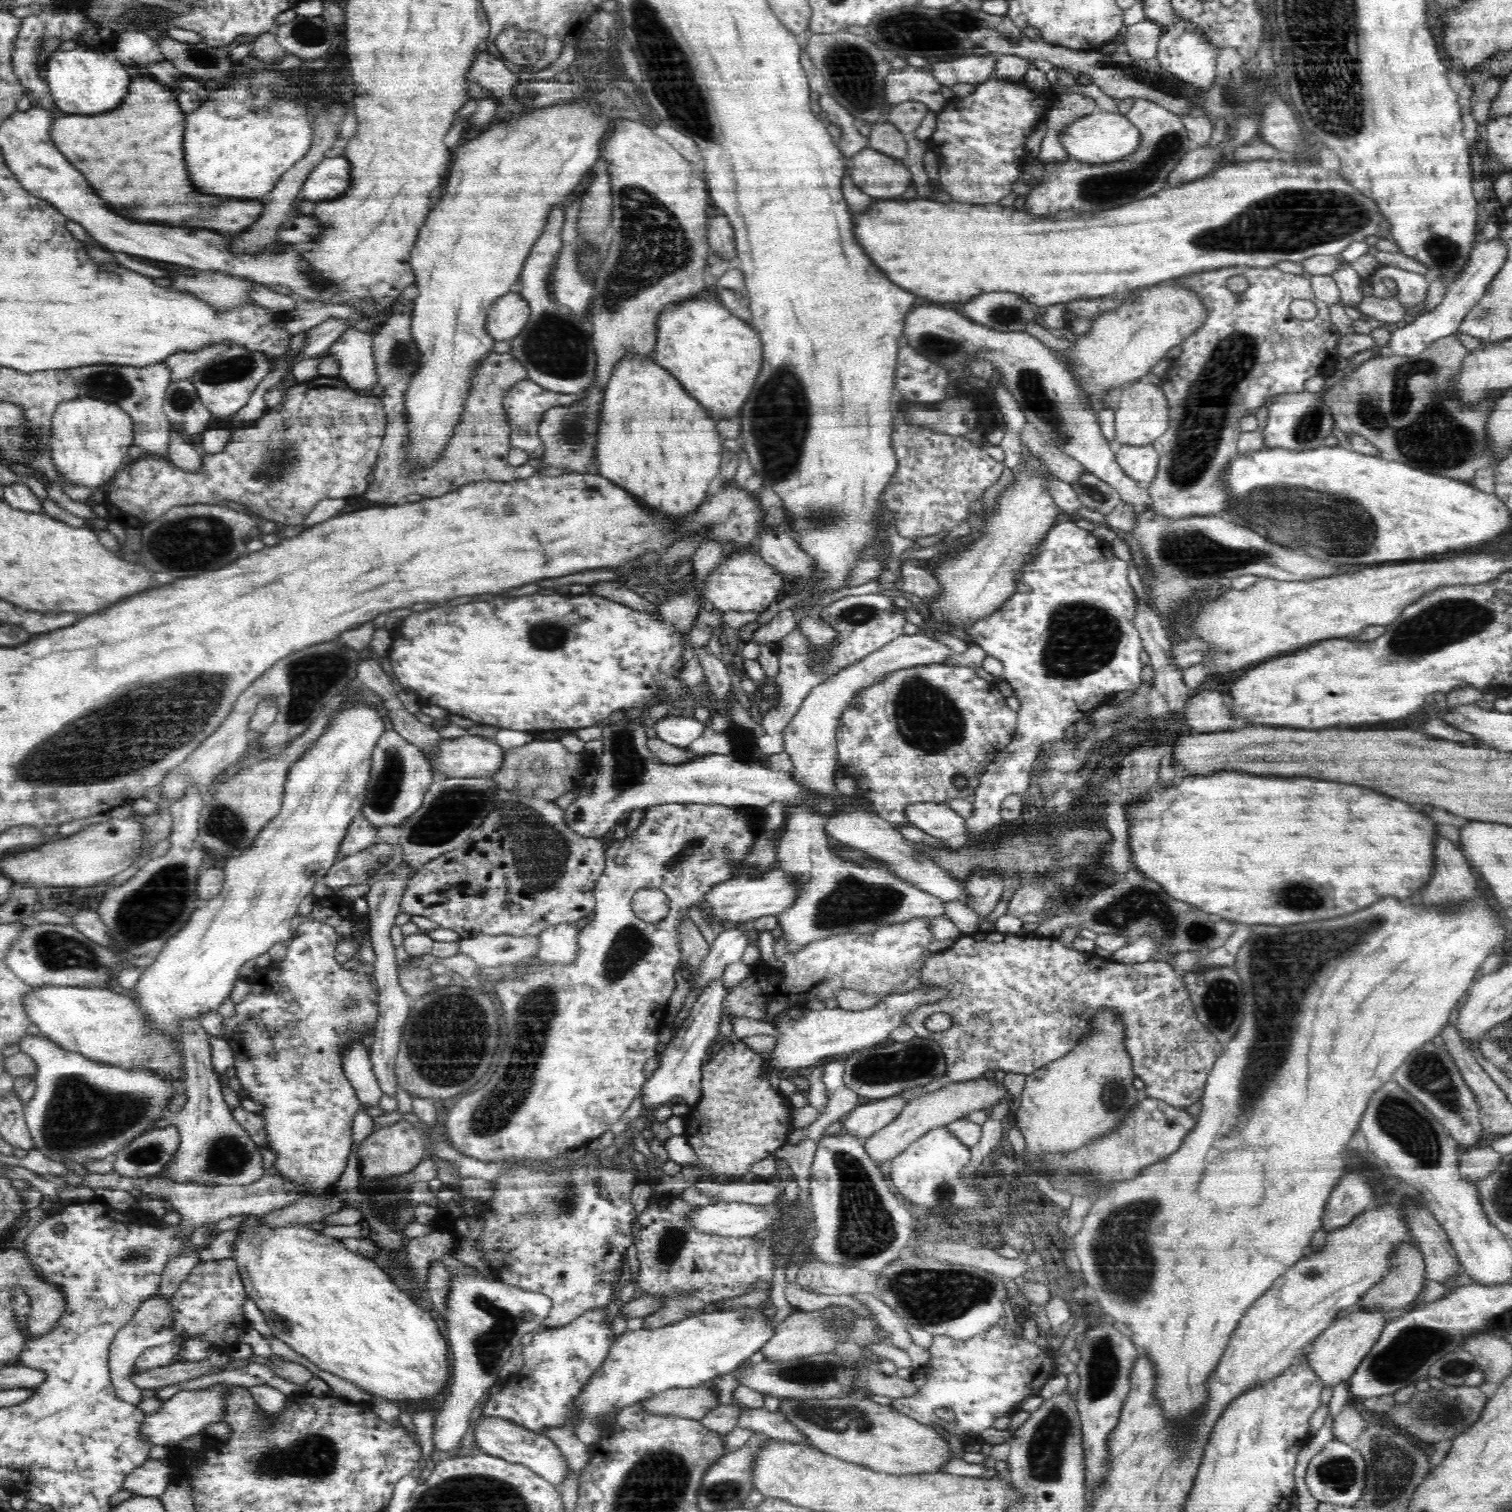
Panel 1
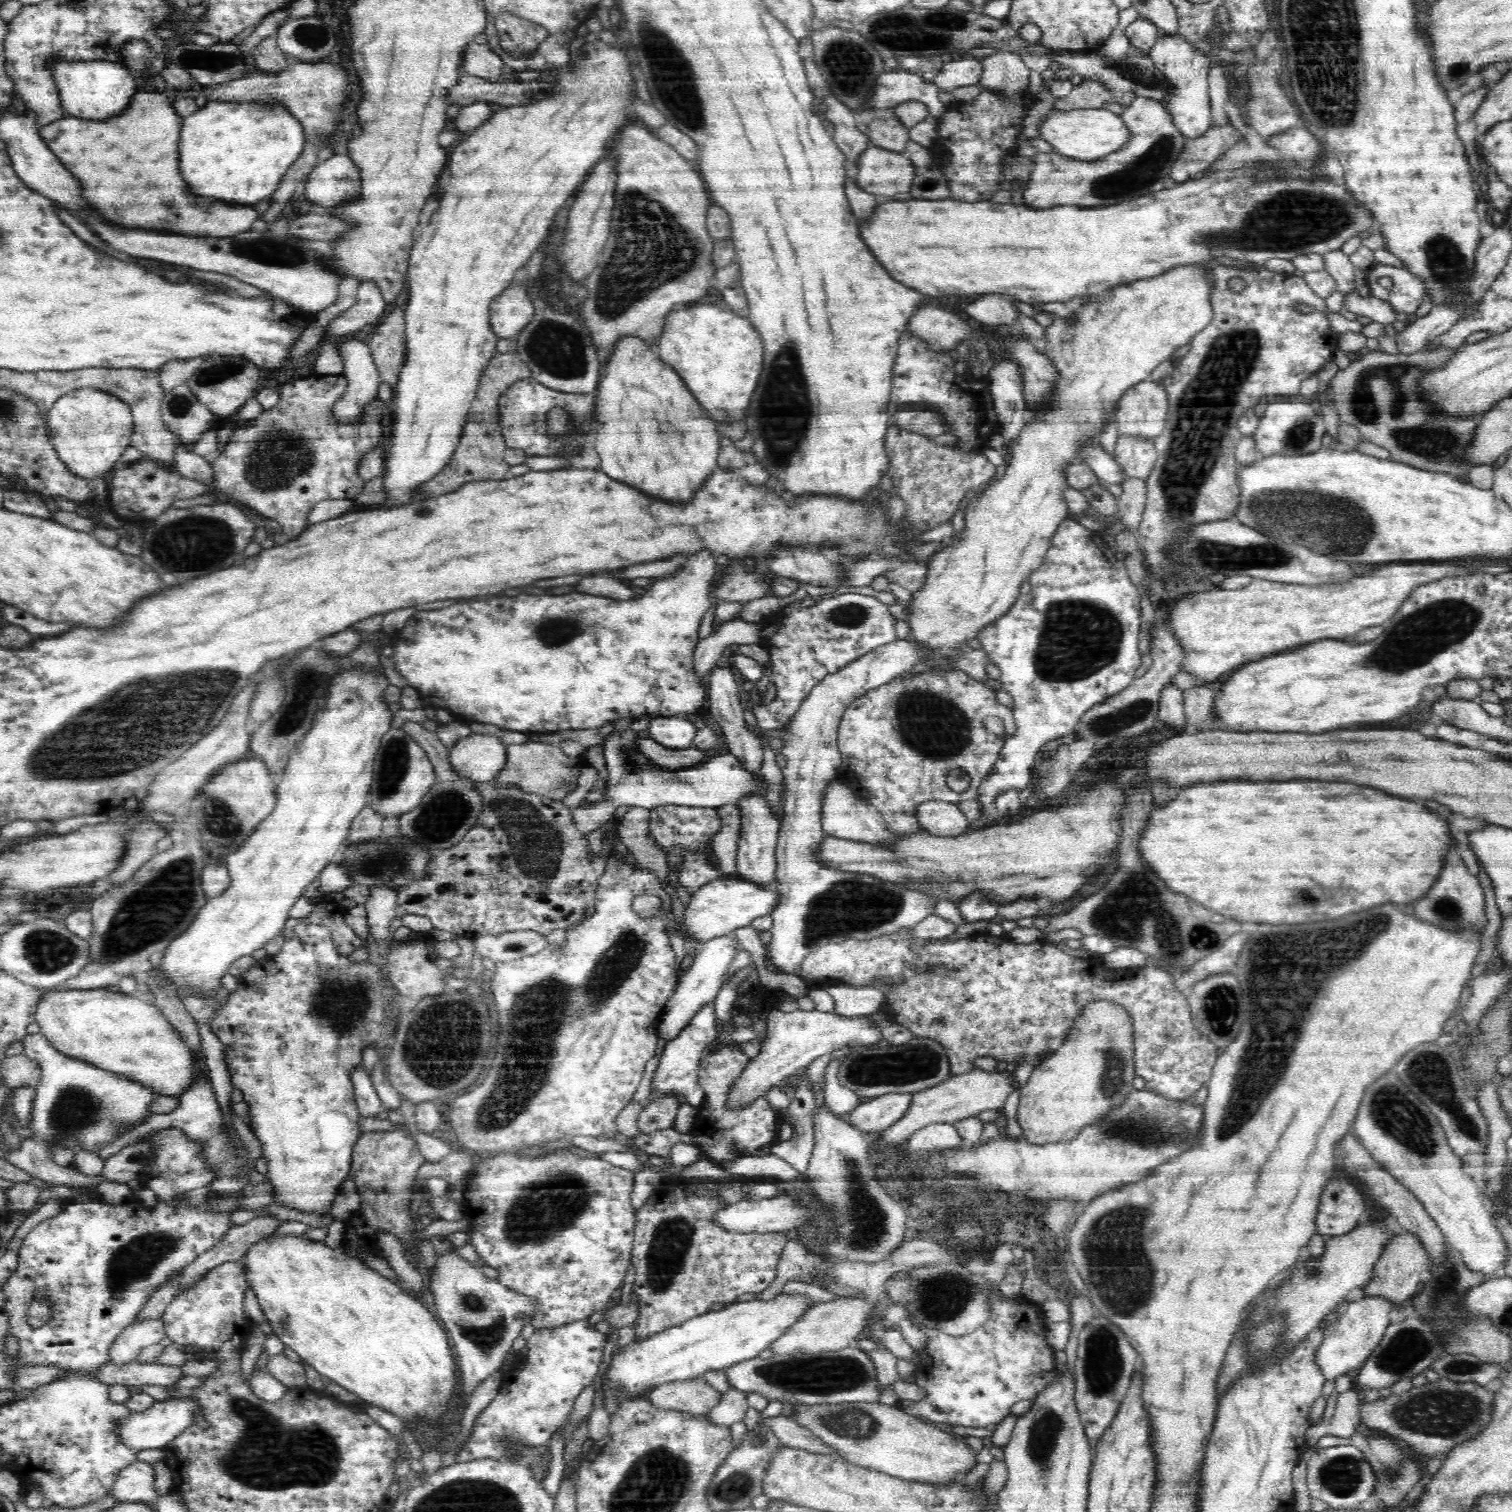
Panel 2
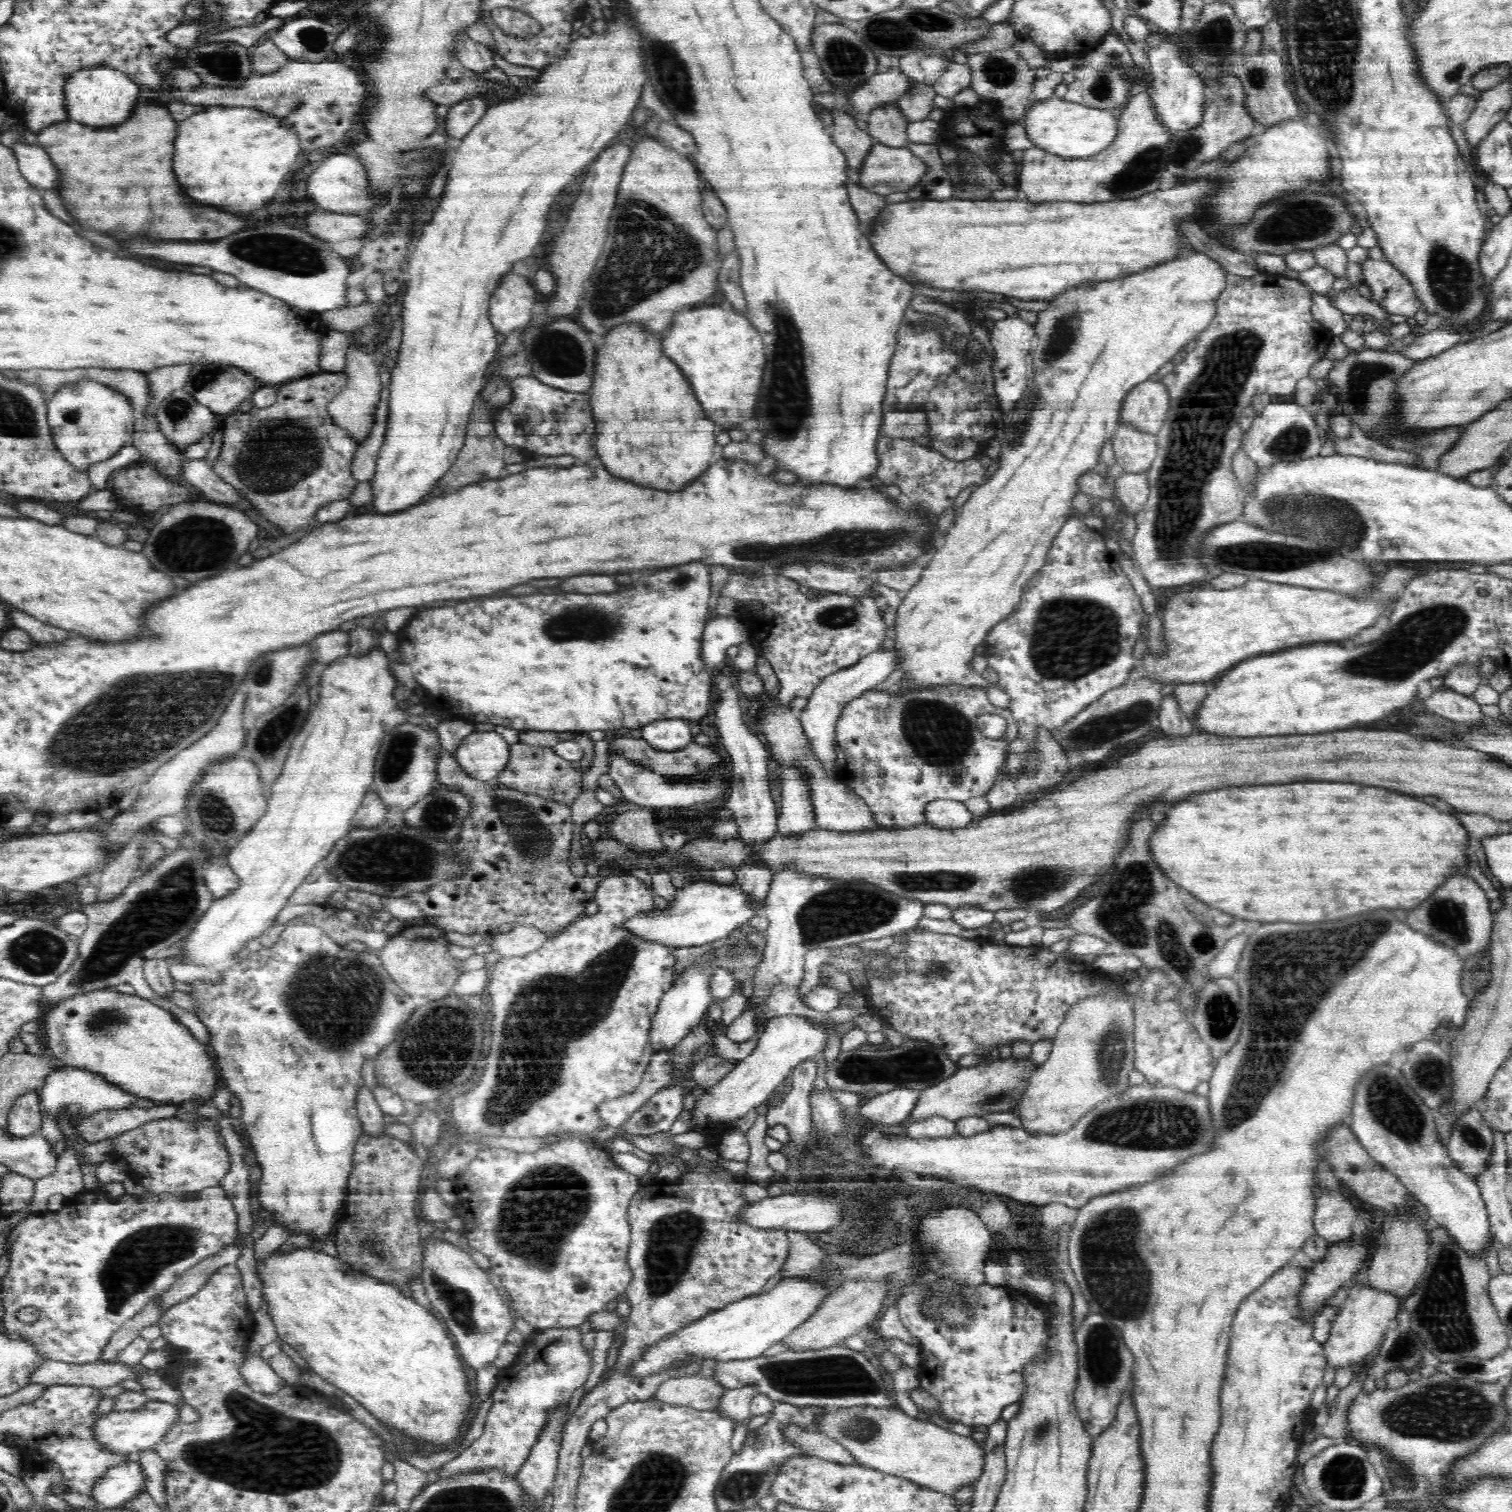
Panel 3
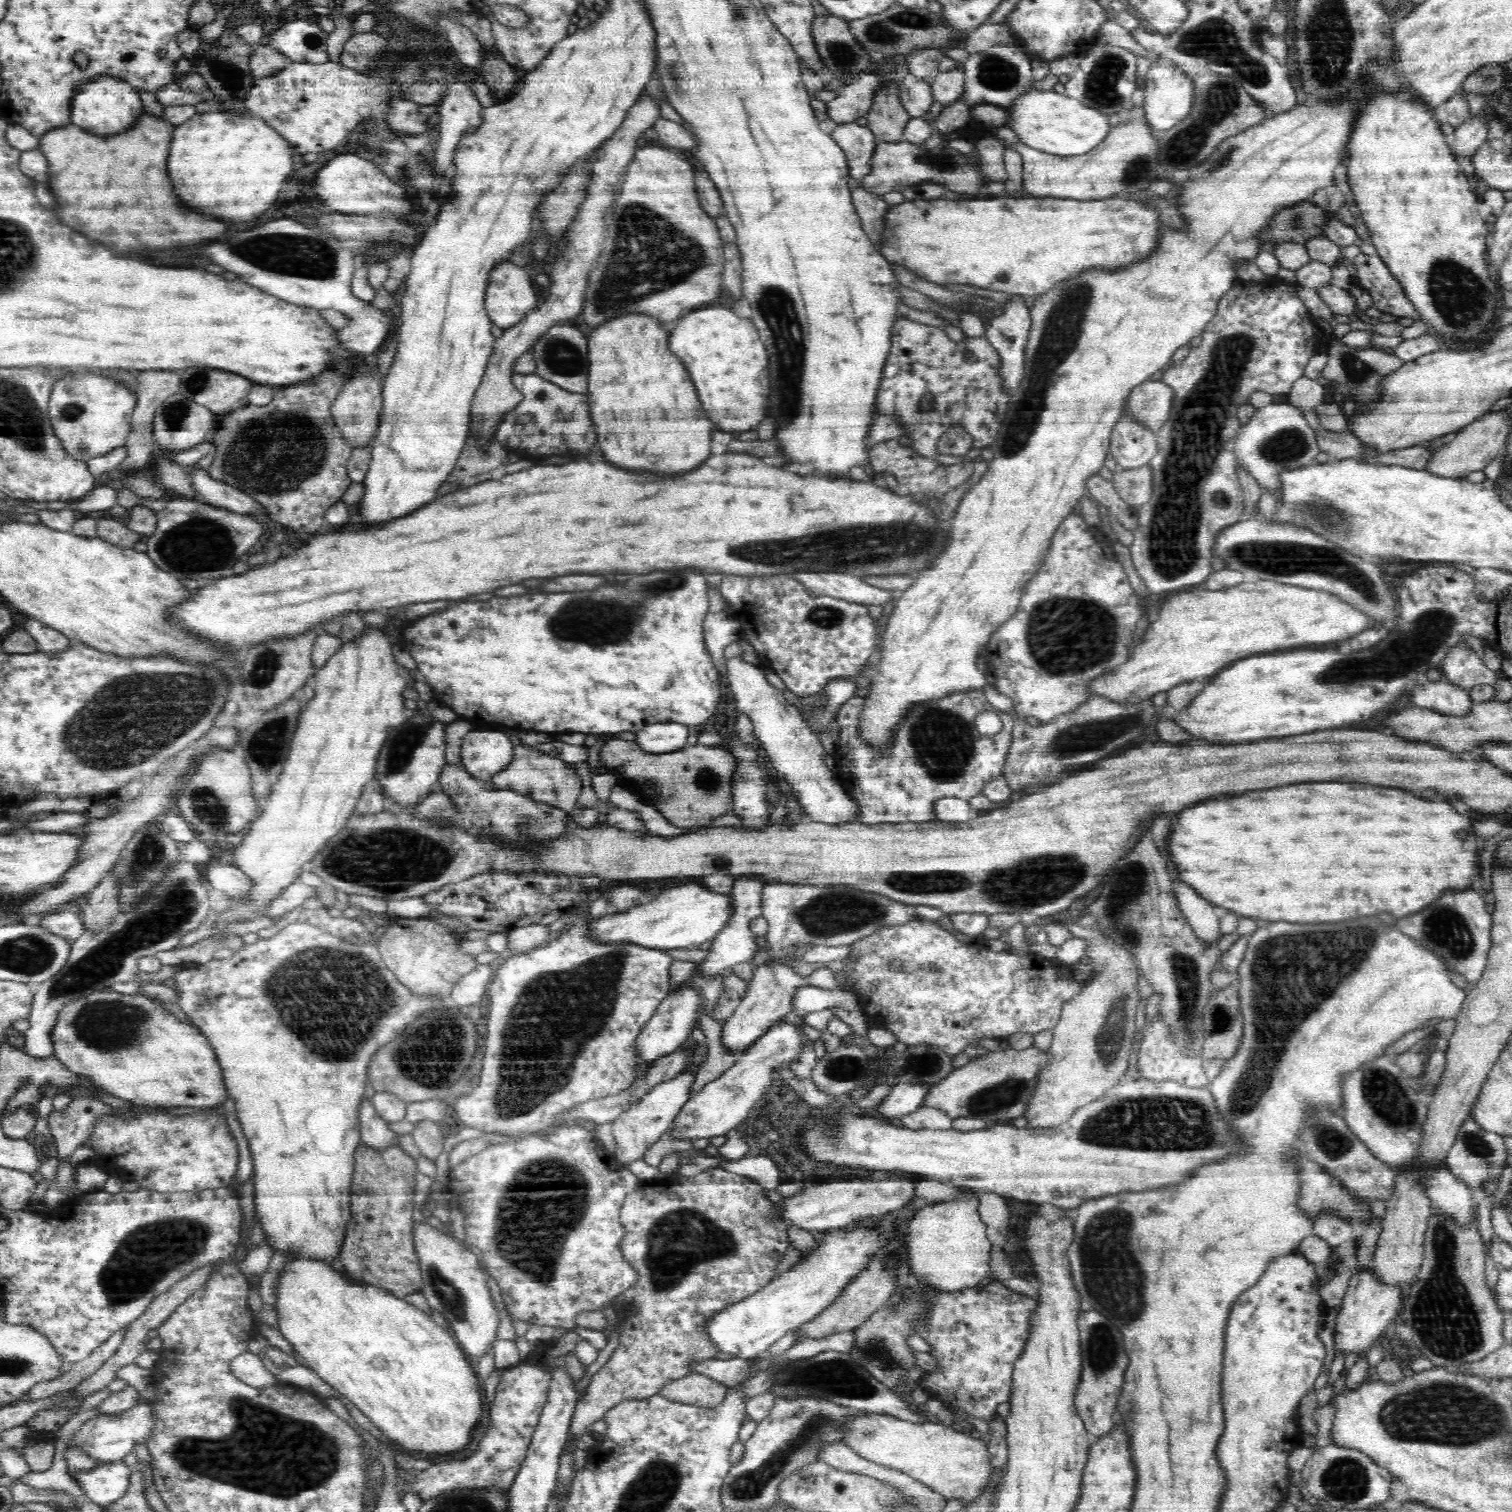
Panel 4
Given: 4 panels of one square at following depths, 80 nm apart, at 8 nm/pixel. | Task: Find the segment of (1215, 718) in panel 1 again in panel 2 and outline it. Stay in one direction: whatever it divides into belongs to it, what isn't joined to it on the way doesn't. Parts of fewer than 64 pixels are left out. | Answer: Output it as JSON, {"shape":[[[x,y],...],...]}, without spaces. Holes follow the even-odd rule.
{"shape":[[[1196,686],[1182,690],[1184,693],[1184,710],[1187,720],[1186,733],[1196,734],[1197,731],[1210,730],[1208,728],[1208,706],[1212,705],[1212,690],[1204,686]]]}

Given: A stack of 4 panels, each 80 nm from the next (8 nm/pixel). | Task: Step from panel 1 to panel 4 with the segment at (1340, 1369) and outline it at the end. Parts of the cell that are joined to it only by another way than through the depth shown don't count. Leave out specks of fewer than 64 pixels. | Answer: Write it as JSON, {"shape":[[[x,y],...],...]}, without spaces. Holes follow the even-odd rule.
{"shape":[[[1370,1266],[1361,1269],[1351,1277],[1343,1297],[1341,1310],[1335,1325],[1334,1350],[1344,1354],[1361,1354],[1376,1340],[1385,1338],[1385,1328],[1394,1321],[1400,1312],[1406,1288],[1400,1284],[1387,1284],[1382,1281]]]}

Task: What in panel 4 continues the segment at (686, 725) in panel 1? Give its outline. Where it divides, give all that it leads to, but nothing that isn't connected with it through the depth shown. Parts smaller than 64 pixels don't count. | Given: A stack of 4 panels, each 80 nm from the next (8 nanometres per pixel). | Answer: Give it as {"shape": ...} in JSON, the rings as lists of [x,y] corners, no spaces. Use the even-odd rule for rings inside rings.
{"shape":[[[650,724],[636,736],[637,746],[648,755],[664,755],[687,746],[688,727],[682,724]]]}

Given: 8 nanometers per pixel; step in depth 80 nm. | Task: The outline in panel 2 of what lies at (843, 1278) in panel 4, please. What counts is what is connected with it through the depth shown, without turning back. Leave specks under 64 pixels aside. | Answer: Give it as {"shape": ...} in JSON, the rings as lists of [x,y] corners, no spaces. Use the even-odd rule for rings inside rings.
{"shape":[[[776,1294],[774,1300],[750,1299],[750,1301],[732,1303],[719,1311],[710,1310],[694,1319],[688,1319],[679,1327],[669,1328],[664,1331],[664,1336],[652,1335],[652,1340],[644,1340],[638,1346],[626,1344],[614,1353],[611,1363],[605,1371],[608,1388],[612,1388],[612,1384],[624,1384],[624,1388],[644,1388],[644,1384],[660,1386],[660,1384],[668,1384],[669,1381],[674,1380],[704,1378],[704,1374],[710,1370],[724,1371],[724,1368],[730,1368],[732,1364],[758,1357],[765,1348],[770,1348],[776,1339],[790,1330],[808,1310],[804,1296],[792,1298],[792,1296],[784,1296],[784,1294]]]}

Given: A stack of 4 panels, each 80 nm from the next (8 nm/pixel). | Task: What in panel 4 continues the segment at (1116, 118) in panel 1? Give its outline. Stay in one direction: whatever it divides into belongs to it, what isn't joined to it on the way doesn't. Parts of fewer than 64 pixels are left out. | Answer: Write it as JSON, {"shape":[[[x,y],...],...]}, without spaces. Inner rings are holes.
{"shape":[[[1034,87],[1018,96],[1008,110],[997,104],[980,103],[972,106],[971,114],[975,120],[988,126],[1008,127],[1025,146],[1062,157],[1080,156],[1097,148],[1108,137],[1112,128],[1108,115],[1066,96],[1065,93],[1038,91]]]}

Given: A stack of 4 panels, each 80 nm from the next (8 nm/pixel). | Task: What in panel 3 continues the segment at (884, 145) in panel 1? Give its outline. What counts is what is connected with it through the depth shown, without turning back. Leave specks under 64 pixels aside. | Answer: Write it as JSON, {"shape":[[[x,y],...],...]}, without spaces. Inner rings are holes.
{"shape":[[[898,104],[881,105],[880,108],[872,110],[867,122],[869,134],[875,141],[892,148],[908,146],[907,126],[909,122],[903,115]]]}

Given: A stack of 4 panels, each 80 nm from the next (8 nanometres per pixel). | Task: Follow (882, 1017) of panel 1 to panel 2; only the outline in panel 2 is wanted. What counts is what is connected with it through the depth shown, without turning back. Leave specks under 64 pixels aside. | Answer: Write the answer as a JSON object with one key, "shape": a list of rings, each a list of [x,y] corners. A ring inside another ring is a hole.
{"shape":[[[771,1009],[767,1017],[768,1040],[762,1044],[762,1052],[745,1064],[726,1092],[726,1109],[730,1111],[740,1111],[763,1099],[774,1084],[797,1076],[798,1070],[806,1069],[819,1056],[840,1050],[843,1046],[876,1044],[883,1039],[880,1028],[868,1020],[868,1015],[845,1018],[834,1011],[785,1013]]]}

